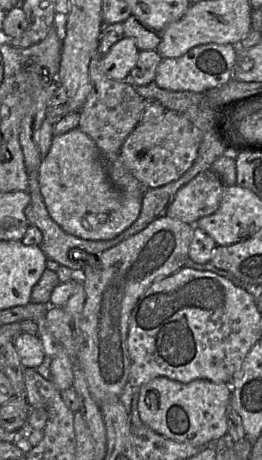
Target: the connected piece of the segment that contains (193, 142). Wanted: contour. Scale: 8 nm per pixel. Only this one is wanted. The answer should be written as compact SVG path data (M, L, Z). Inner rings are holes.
M166 110L165 113L160 117L150 120L143 124L138 124L124 141L119 154L124 166L144 187L158 188L177 180L192 166L194 160L196 159L201 139L202 132L189 119L187 119L184 115L180 113L176 113L175 111Z

